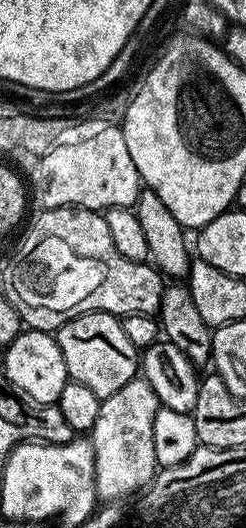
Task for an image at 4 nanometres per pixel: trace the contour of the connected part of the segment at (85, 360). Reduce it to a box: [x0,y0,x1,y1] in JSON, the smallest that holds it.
[56,312,139,398]

